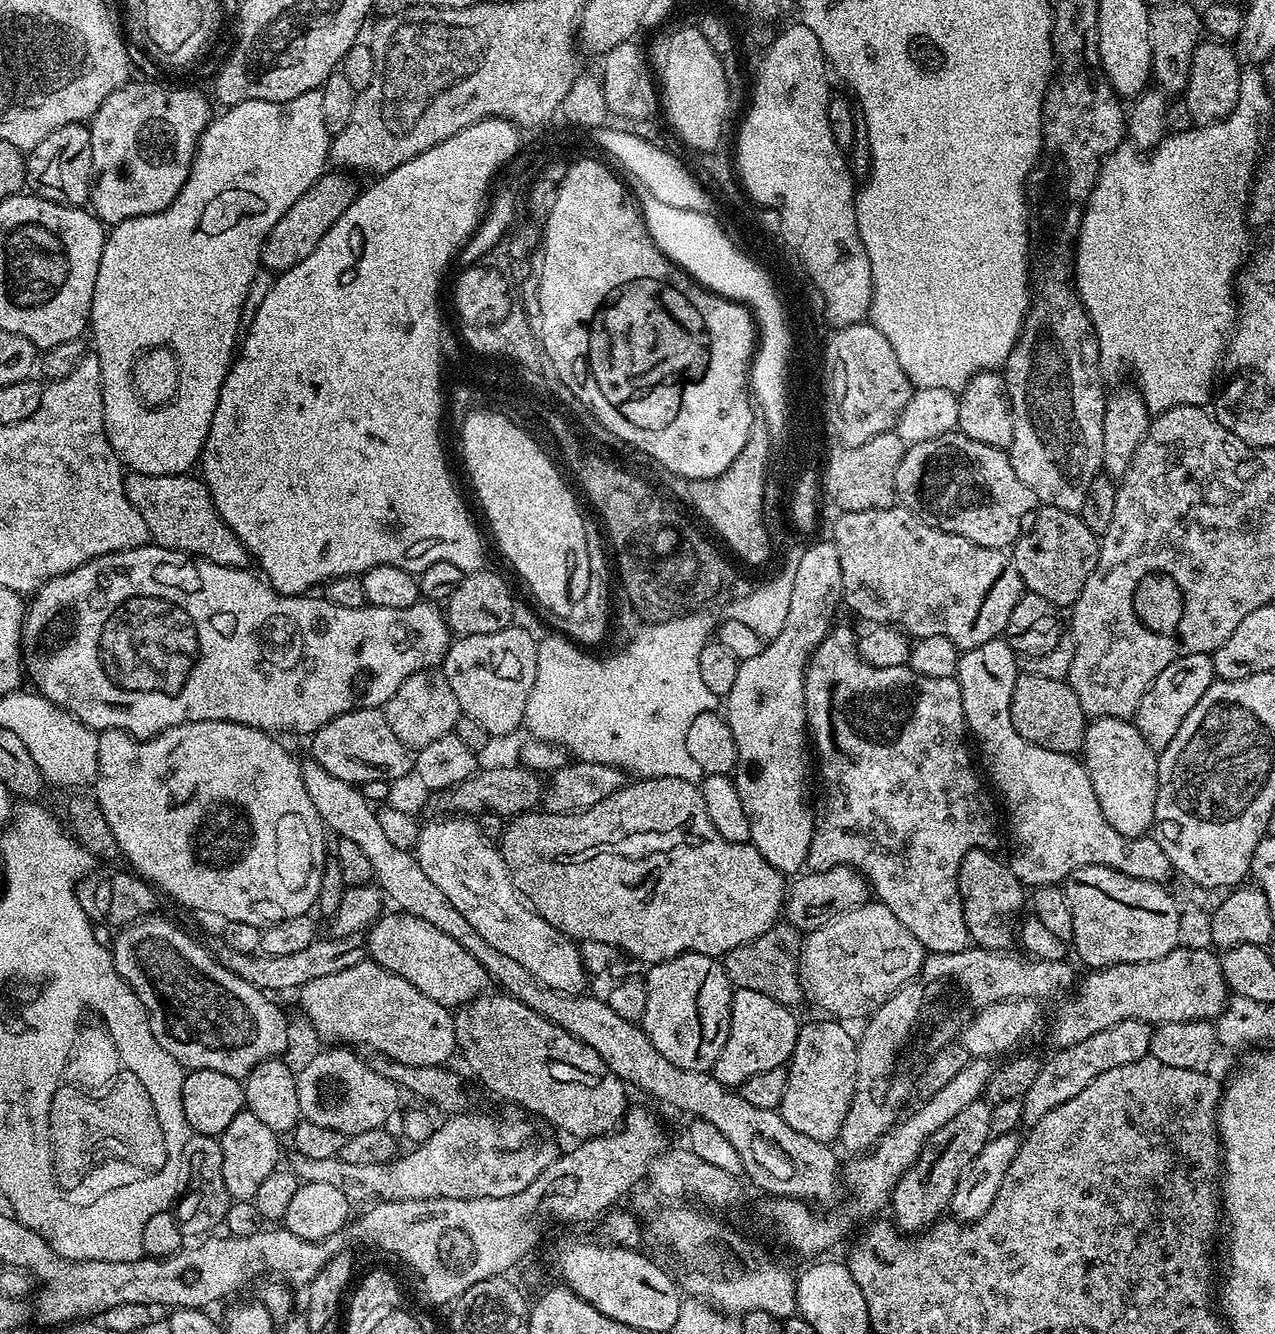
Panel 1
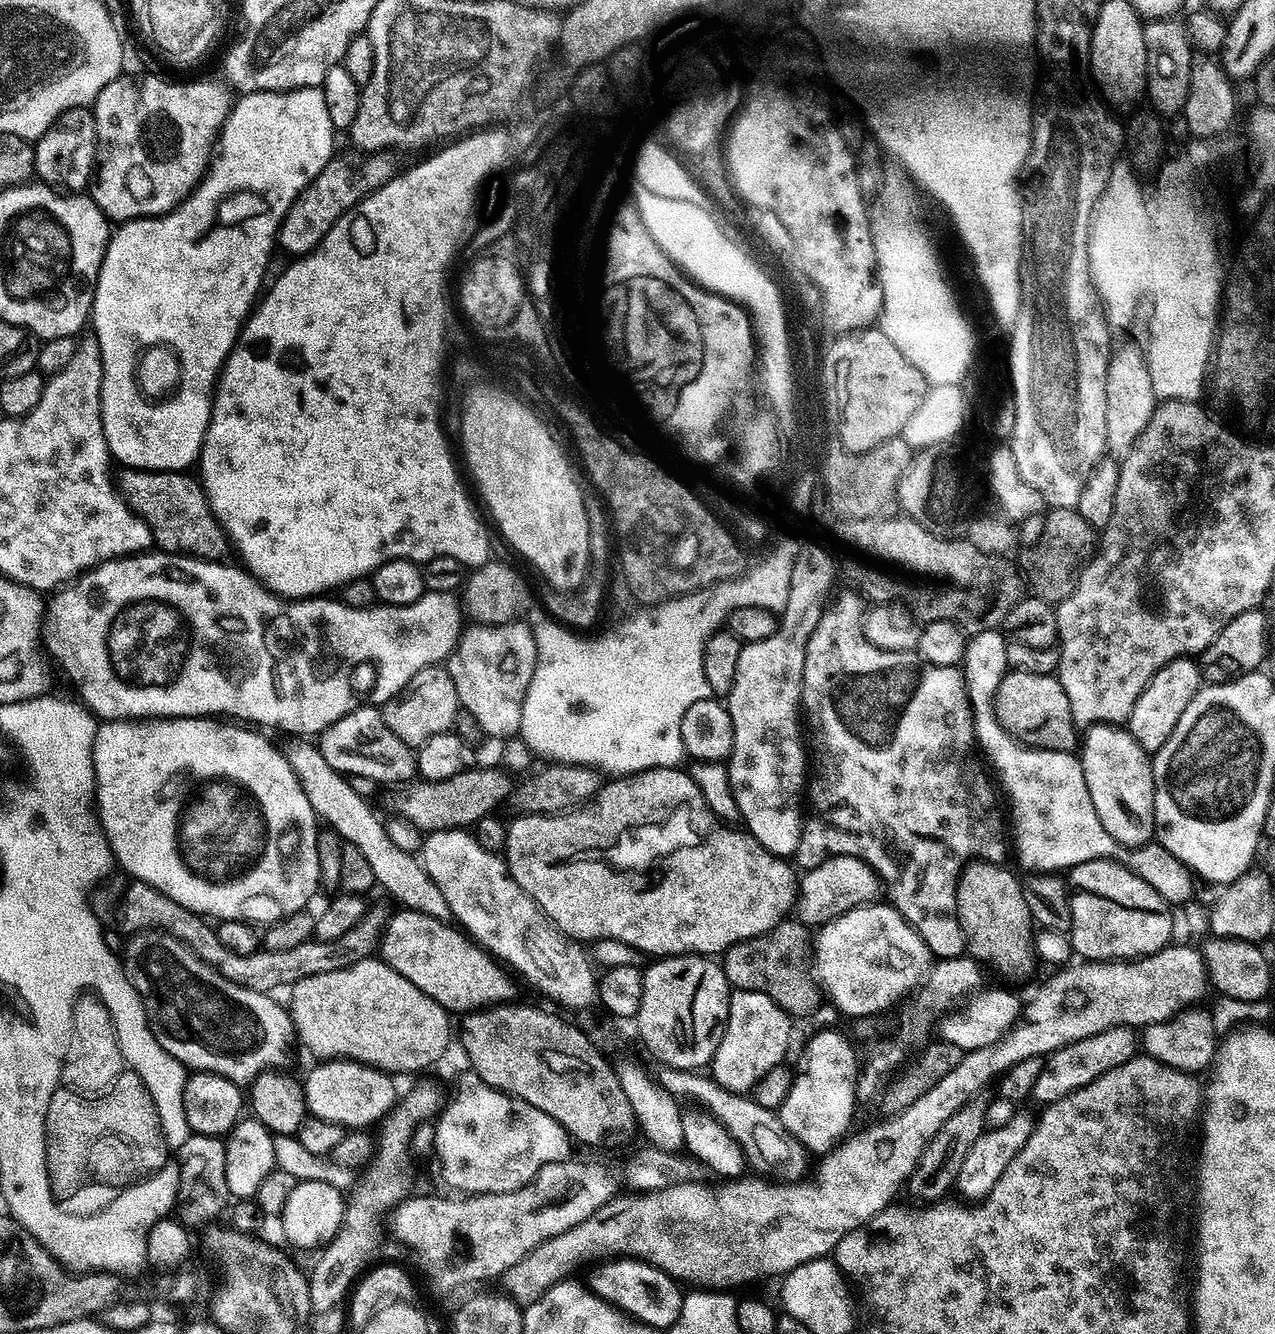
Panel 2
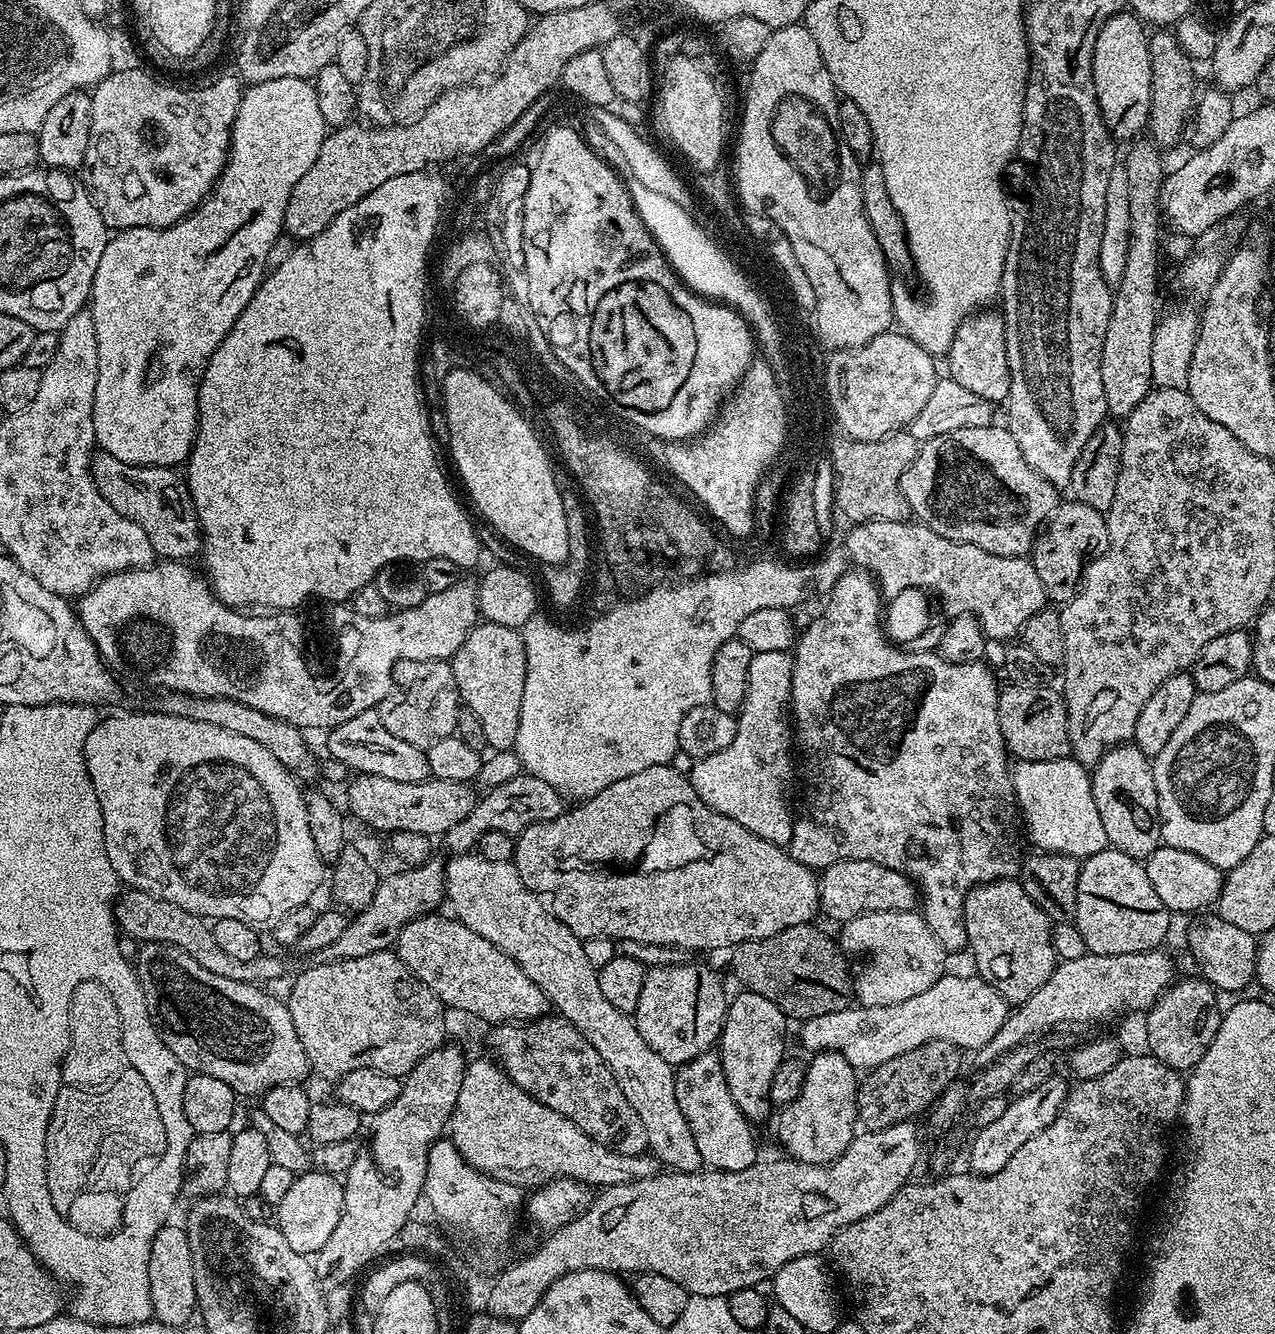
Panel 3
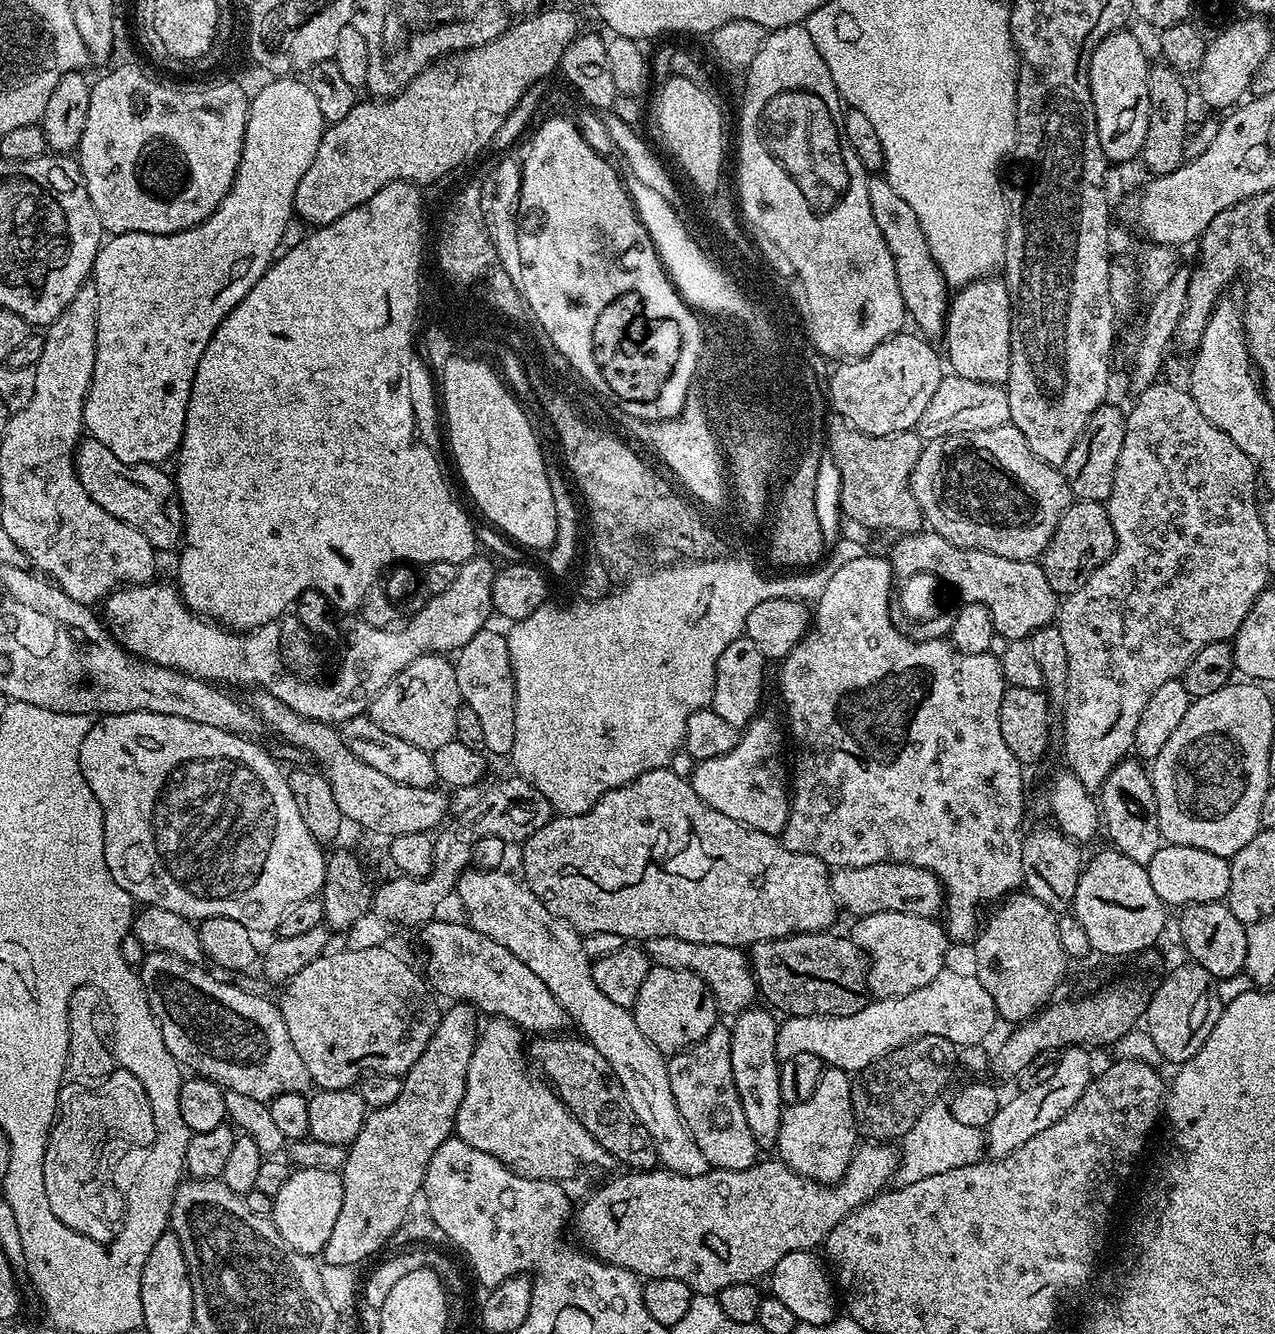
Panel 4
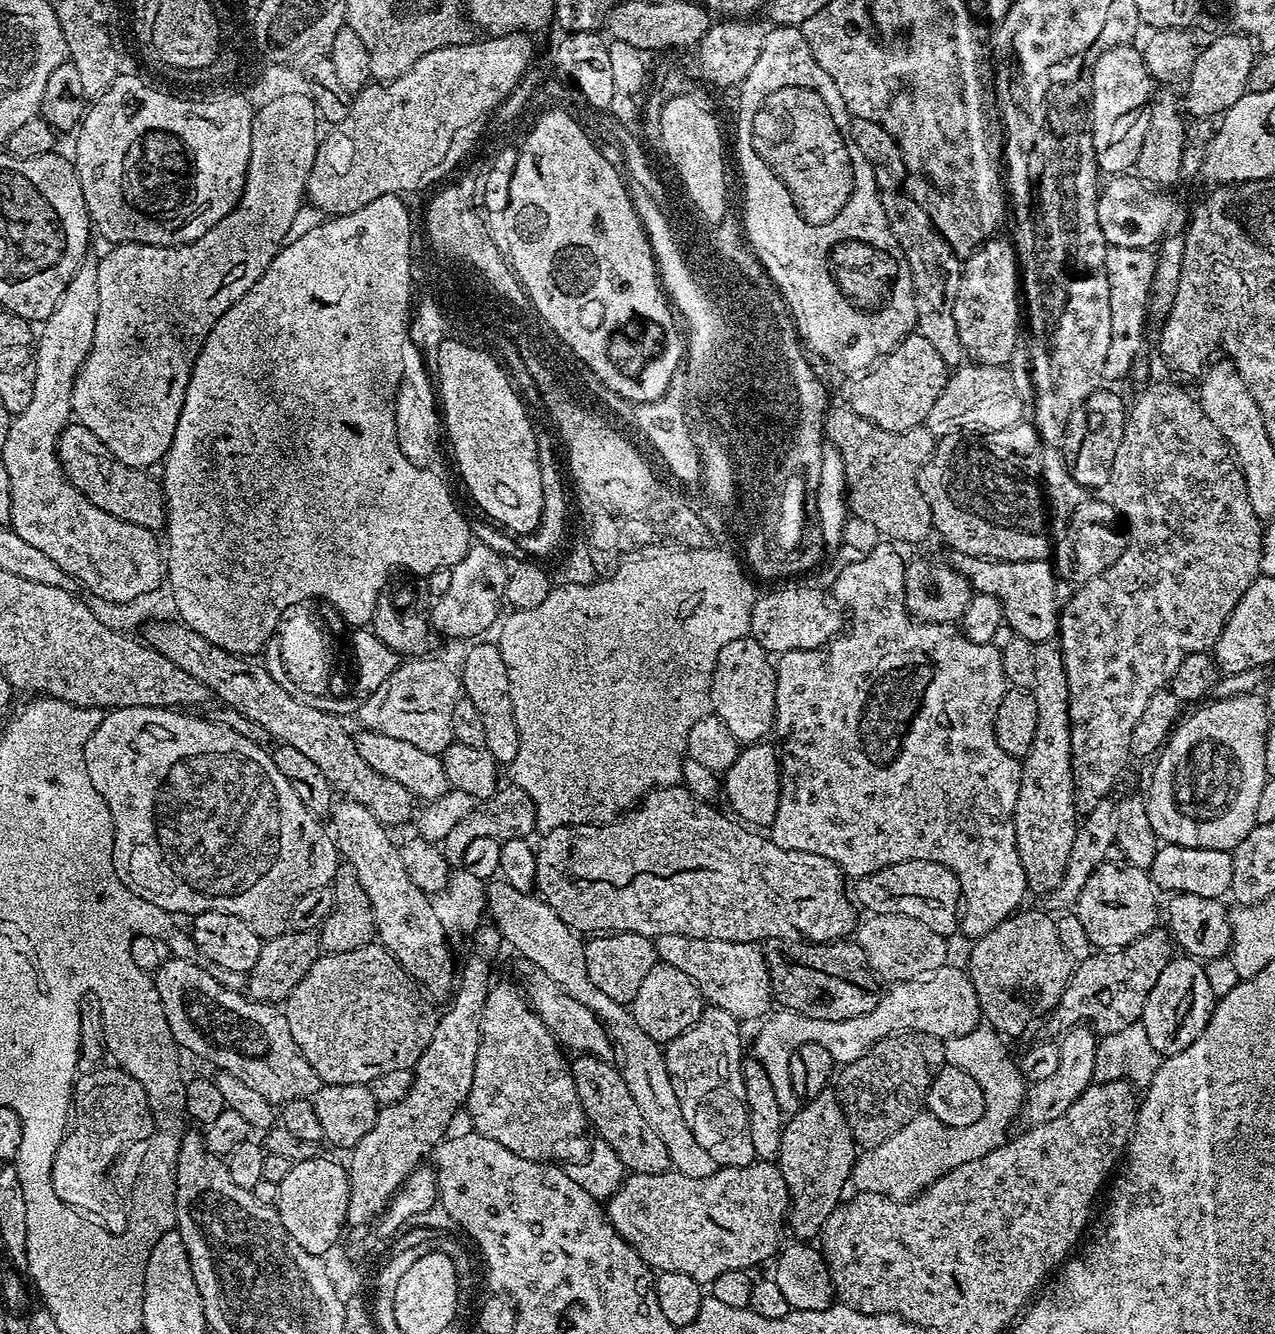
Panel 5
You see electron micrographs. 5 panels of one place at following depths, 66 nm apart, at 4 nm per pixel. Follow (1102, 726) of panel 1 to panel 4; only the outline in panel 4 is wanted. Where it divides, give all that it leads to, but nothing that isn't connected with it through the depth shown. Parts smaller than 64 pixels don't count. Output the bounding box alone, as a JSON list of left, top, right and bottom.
[1098,758,1162,866]

